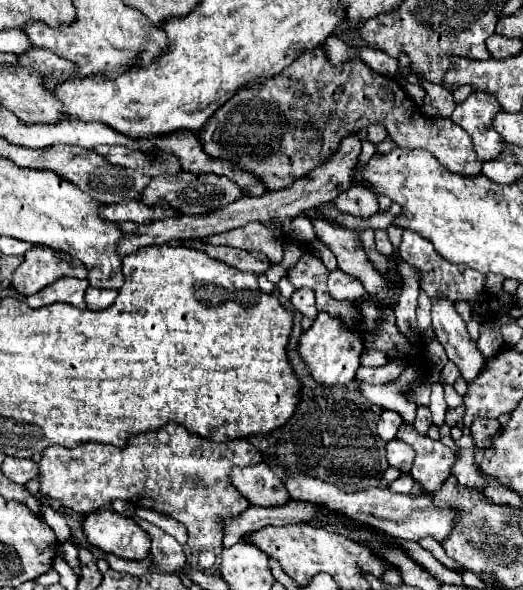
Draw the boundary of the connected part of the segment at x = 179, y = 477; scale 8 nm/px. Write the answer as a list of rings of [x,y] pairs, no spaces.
[[[168,424],[156,432],[146,432],[132,436],[124,450],[109,444],[87,443],[77,451],[60,446],[50,446],[42,452],[40,460],[40,492],[52,500],[60,500],[66,508],[74,512],[92,512],[100,506],[108,506],[112,498],[128,502],[132,508],[144,506],[160,514],[172,516],[182,522],[188,530],[188,546],[192,550],[220,550],[222,548],[222,528],[220,520],[238,516],[248,508],[248,500],[236,492],[230,484],[228,472],[232,468],[246,468],[260,464],[260,452],[248,440],[232,440],[214,444],[200,436],[192,436],[180,424]]]

